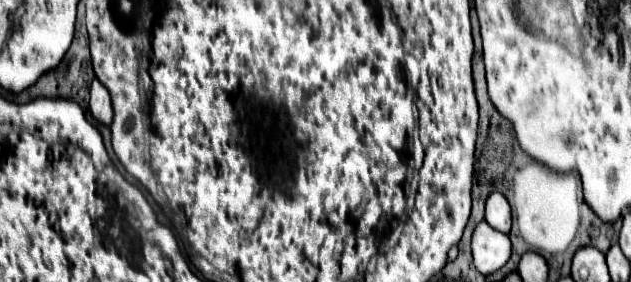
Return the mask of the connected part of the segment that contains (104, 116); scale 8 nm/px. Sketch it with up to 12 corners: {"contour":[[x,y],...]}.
{"contour":[[97,79],[91,83],[89,111],[99,123],[113,121],[111,97]]}

